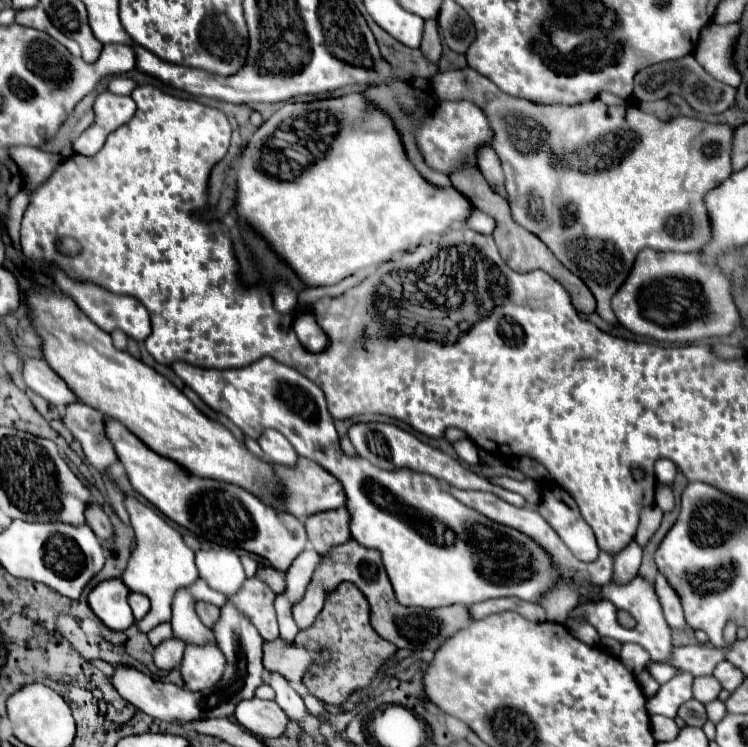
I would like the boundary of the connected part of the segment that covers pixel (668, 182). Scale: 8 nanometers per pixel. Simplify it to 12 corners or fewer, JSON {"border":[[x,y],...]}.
{"border":[[470,67],[512,219],[592,289],[712,241],[730,125],[540,105]]}

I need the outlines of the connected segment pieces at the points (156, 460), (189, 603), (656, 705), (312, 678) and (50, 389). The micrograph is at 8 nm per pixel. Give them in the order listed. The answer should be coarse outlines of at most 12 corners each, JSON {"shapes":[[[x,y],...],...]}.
{"shapes":[[[106,417],[132,487],[174,523],[286,573],[304,525],[194,477]],[[198,579],[176,591],[172,601],[174,637],[186,645],[216,645],[202,625],[198,601],[222,603],[226,595]],[[692,675],[664,683],[646,701],[650,715],[676,717],[692,697]],[[352,583],[328,593],[294,641],[328,665],[304,675],[310,693],[340,705],[368,687],[396,645],[372,631]],[[42,359],[24,361],[34,393],[60,411],[78,401]]]}

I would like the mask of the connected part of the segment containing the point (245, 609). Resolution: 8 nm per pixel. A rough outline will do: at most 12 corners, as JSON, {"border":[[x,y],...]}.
{"border":[[246,579],[228,601],[264,641],[278,637],[274,591]]}

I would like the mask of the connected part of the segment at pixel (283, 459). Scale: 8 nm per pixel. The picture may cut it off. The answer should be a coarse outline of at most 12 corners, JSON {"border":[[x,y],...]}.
{"border":[[266,429],[262,451],[272,463],[296,465],[298,455],[282,433]]}

